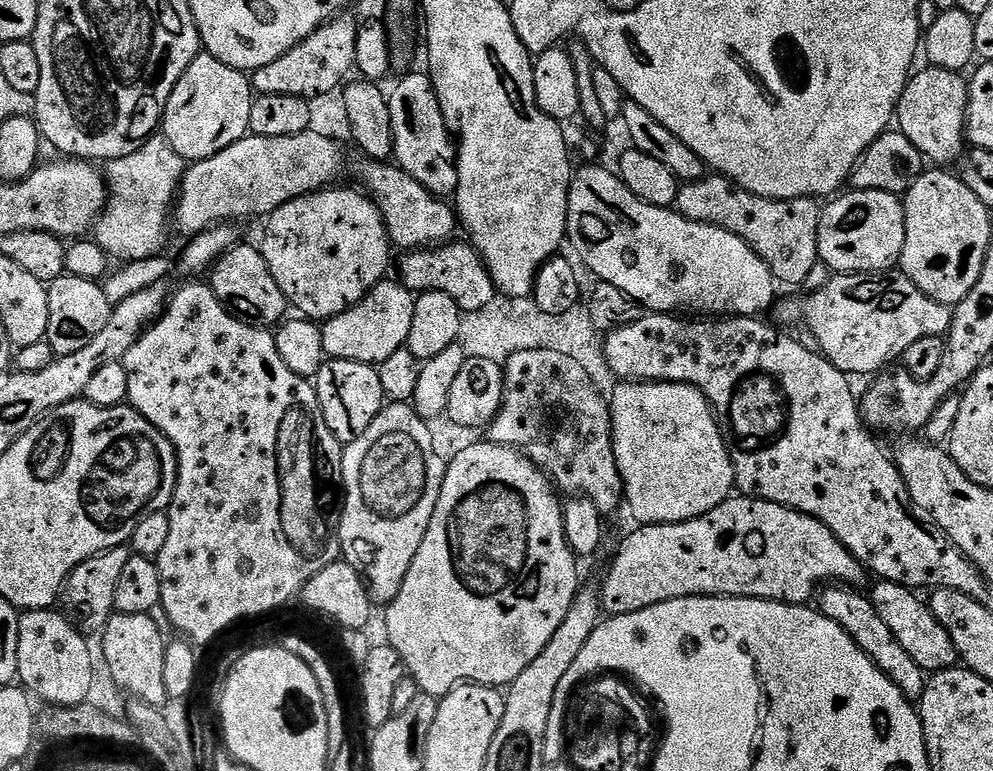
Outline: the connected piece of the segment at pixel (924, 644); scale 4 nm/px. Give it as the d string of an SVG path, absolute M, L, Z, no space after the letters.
M880 580L870 589L870 595L874 610L878 610L882 622L886 622L886 626L890 626L894 638L898 638L898 642L902 642L906 654L910 654L910 658L914 658L914 662L918 662L918 666L922 666L925 673L931 674L957 667L960 655L954 646L954 638L950 638L950 634L946 634L942 622L938 622L938 618L934 618L931 607L925 601L923 604L916 597L919 595L913 589L889 580Z

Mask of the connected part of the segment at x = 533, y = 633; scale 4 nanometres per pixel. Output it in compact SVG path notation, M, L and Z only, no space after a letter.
M483 442L464 448L453 460L447 461L442 482L442 494L438 494L438 506L434 510L434 518L430 518L430 526L426 530L426 538L422 538L422 546L418 546L418 554L414 554L414 562L410 562L410 570L402 582L402 590L398 590L398 598L387 605L384 624L388 627L387 643L402 658L407 675L412 677L420 691L434 697L442 697L459 684L487 684L490 688L503 689L512 684L542 650L546 650L546 642L554 638L558 626L562 626L567 611L582 587L580 572L576 569L578 557L566 540L564 529L564 510L561 497L551 480L542 469L525 456L519 448L507 448L501 444Z

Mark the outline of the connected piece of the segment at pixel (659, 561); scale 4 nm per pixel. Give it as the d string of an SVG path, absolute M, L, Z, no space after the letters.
M736 494L724 500L718 506L714 506L714 510L710 510L698 518L690 518L686 522L640 524L636 526L636 529L621 542L620 549L617 550L616 557L613 558L612 565L609 566L608 573L604 576L604 586L602 585L599 589L599 594L603 611L608 616L621 616L638 610L646 610L658 602L666 602L674 598L686 598L687 596L745 596L746 598L758 598L759 600L777 600L783 604L807 605L811 601L808 599L811 596L813 599L821 586L827 585L829 582L845 586L856 586L859 585L858 582L863 576L866 576L864 565L858 562L858 558L854 558L854 554L850 554L850 550L846 550L846 546L842 546L842 542L838 542L838 538L834 538L832 531L818 518L782 506L778 502L766 502L765 500L756 500L752 496Z

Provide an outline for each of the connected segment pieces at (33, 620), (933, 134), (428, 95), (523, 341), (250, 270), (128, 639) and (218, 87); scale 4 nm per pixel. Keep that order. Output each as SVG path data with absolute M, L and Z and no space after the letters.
M47 608L24 612L20 616L16 667L19 683L33 697L41 696L45 705L61 708L85 703L91 697L88 695L96 680L96 672L92 669L92 652L84 641L87 640L85 633L67 615L64 616Z
M931 66L919 72L920 69L909 79L900 95L894 120L898 130L918 146L923 156L936 163L933 165L948 166L951 160L959 161L966 148L969 81L961 73Z
M412 72L409 76L402 77L397 82L396 89L388 96L390 126L394 130L392 155L395 163L403 172L410 174L414 182L420 182L435 196L452 198L455 197L458 186L458 144L444 121L442 106L438 106L438 94L432 85L431 76L420 72Z
M497 295L496 299L491 300L489 305L482 306L482 310L465 312L460 317L460 339L458 343L464 348L465 354L469 358L486 358L497 362L506 362L518 350L558 350L558 354L566 354L586 370L586 374L592 376L592 383L600 389L601 392L611 393L618 377L612 373L612 370L606 362L604 353L605 337L602 332L595 328L594 320L591 317L591 310L588 306L578 306L574 310L566 310L566 314L546 314L542 306L531 296L522 298L510 298L509 296Z
M244 242L237 243L236 247L212 265L211 276L210 286L218 302L222 302L224 309L242 322L272 330L289 315L289 302L282 294L278 282L274 282L274 274L270 274L270 266L266 266L266 258L259 247L251 248Z
M116 612L108 619L102 633L104 639L104 664L112 675L112 680L120 688L128 691L129 697L136 697L148 704L164 706L169 703L165 685L166 639L151 615L122 614Z
M201 54L178 78L162 121L162 135L185 162L205 160L249 135L254 93L252 81L237 68Z

